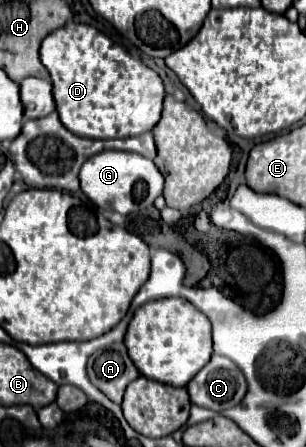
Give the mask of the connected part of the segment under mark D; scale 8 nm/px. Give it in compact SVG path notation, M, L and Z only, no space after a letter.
M68 23L56 29L42 41L40 59L52 77L52 93L60 121L78 137L134 137L150 131L160 121L164 101L160 75L96 27Z

